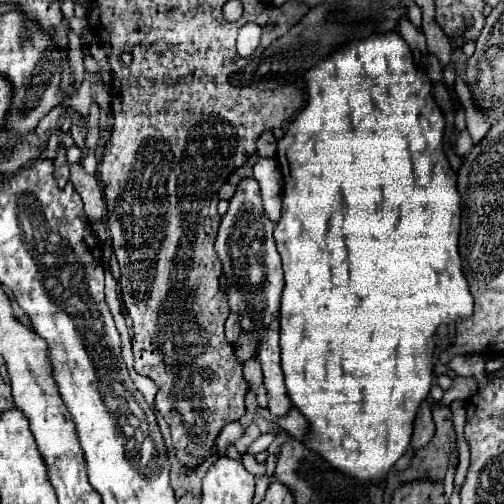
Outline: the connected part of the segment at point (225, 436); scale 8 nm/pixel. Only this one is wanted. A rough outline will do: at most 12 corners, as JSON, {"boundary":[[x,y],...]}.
{"boundary":[[230,423],[216,439],[218,455],[240,439],[240,423]]}

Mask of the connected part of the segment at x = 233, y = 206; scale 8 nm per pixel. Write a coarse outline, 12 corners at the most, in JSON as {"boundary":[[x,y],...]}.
{"boundary":[[240,179],[214,243],[242,333],[262,341],[284,291],[274,223]]}

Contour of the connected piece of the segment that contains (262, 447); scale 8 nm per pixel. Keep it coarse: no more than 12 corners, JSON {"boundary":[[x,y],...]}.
{"boundary":[[274,433],[260,435],[246,455],[258,455],[274,441]]}

